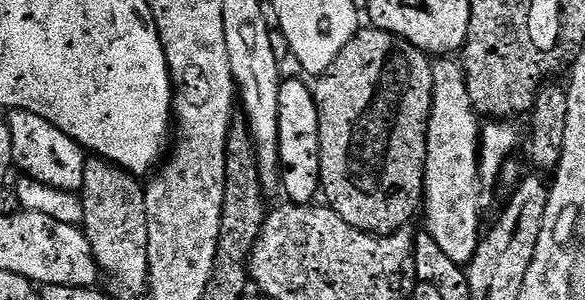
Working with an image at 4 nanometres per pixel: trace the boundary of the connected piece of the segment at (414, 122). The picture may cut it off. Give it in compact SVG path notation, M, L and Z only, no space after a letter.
M360 28L341 48L337 60L325 73L318 75L314 83L313 93L317 104L317 115L320 116L320 184L321 194L326 205L330 206L345 224L353 224L353 228L363 230L367 234L393 234L396 230L402 230L408 225L407 221L416 213L420 213L423 204L423 181L425 180L425 159L427 159L427 129L431 119L431 97L433 96L433 62L424 50L419 50L413 44L399 38L396 34L390 34L384 30L374 28Z

